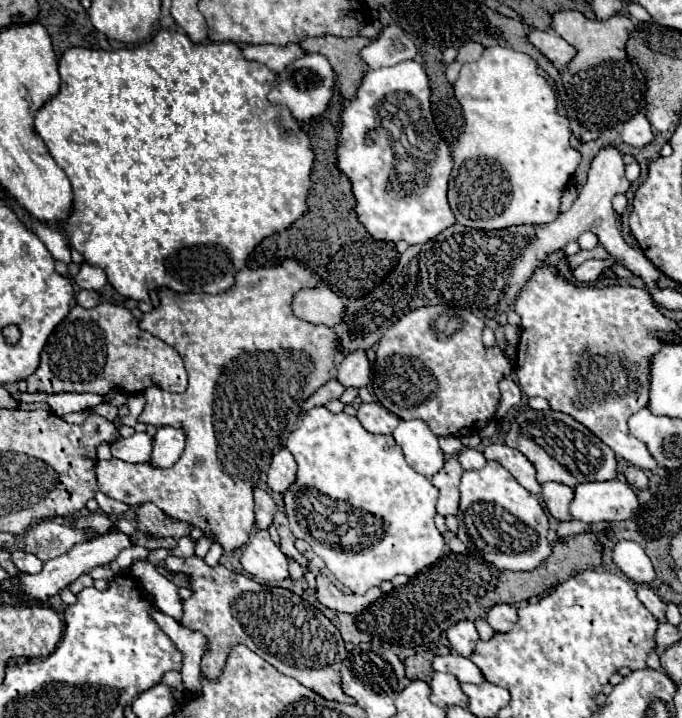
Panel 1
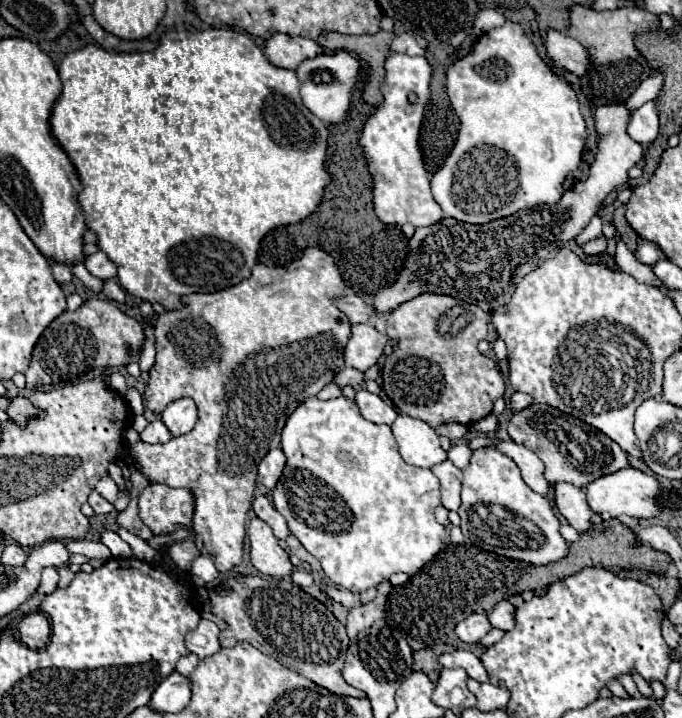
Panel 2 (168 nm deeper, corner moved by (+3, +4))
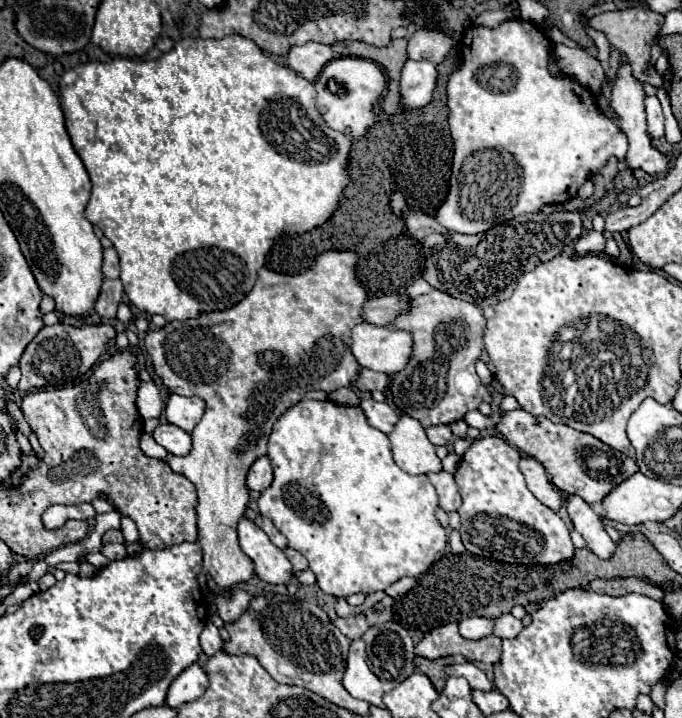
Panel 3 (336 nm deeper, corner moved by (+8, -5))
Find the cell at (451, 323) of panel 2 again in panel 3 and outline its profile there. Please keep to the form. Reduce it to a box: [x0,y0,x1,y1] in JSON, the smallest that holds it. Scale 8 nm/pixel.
[388,289,492,425]

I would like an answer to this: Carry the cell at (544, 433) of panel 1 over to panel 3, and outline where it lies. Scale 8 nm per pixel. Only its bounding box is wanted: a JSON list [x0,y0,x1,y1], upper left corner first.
[498,409,638,505]

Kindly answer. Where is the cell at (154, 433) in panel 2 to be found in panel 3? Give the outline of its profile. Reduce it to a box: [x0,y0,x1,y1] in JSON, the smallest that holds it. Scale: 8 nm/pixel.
[152,423,192,455]

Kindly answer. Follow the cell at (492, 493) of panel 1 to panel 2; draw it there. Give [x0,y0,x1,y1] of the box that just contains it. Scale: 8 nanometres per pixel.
[457,446,569,564]

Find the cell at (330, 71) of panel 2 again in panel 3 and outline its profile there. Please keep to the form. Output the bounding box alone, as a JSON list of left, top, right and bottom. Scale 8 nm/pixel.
[314,57,386,139]

